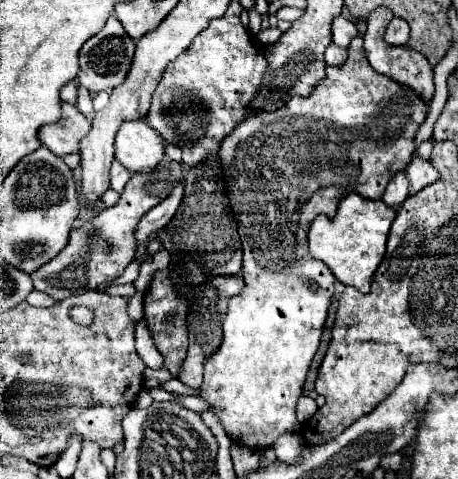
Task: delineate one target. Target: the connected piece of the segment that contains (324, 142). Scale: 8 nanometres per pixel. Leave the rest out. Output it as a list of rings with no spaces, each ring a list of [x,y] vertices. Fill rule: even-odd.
[[[352,42],[348,48],[350,48],[350,58],[344,62],[344,66],[338,66],[338,68],[328,66],[326,68],[326,78],[322,82],[318,82],[318,86],[314,86],[310,96],[292,94],[282,108],[248,116],[222,140],[222,146],[220,146],[220,152],[218,152],[220,168],[226,176],[224,178],[226,180],[226,194],[230,198],[230,204],[232,204],[232,210],[234,210],[234,216],[236,216],[236,222],[238,222],[242,248],[244,248],[242,276],[244,276],[246,286],[238,296],[230,298],[230,302],[228,302],[228,314],[226,314],[224,324],[222,324],[222,330],[224,330],[222,344],[204,362],[204,380],[202,380],[202,386],[198,388],[200,390],[198,396],[202,400],[210,402],[210,412],[218,416],[218,420],[220,420],[226,436],[230,438],[230,442],[242,444],[242,446],[252,448],[252,450],[274,446],[278,436],[282,436],[284,432],[298,432],[300,430],[300,424],[296,420],[296,402],[302,396],[302,386],[304,386],[310,362],[312,362],[312,358],[318,350],[318,344],[320,344],[320,334],[322,334],[322,328],[324,328],[324,322],[326,322],[326,312],[328,312],[328,306],[330,306],[330,298],[334,296],[334,276],[332,276],[330,268],[324,266],[324,262],[316,262],[308,252],[306,234],[308,234],[308,226],[310,226],[312,218],[318,216],[318,214],[326,214],[326,216],[332,214],[334,216],[338,202],[350,192],[360,192],[362,194],[364,188],[374,188],[374,186],[384,186],[386,188],[390,178],[394,178],[396,172],[400,172],[408,166],[408,162],[412,158],[412,152],[414,152],[414,146],[412,146],[414,134],[416,134],[418,126],[424,122],[426,112],[428,112],[428,106],[412,90],[400,86],[398,82],[390,80],[388,76],[380,76],[378,72],[374,72],[370,62],[366,62],[366,56],[364,56],[364,50],[362,50],[360,42],[358,44]]]

